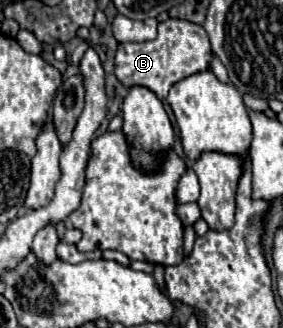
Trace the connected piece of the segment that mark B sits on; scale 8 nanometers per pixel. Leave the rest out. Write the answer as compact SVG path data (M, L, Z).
M167 19L159 25L159 33L153 41L143 43L121 43L115 55L115 77L123 87L147 87L159 99L167 97L167 91L177 81L209 69L213 51L209 45L209 37L201 25L183 21L183 19Z

